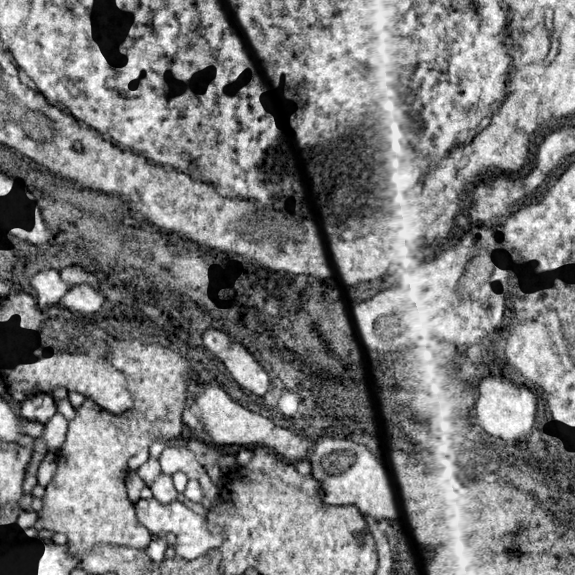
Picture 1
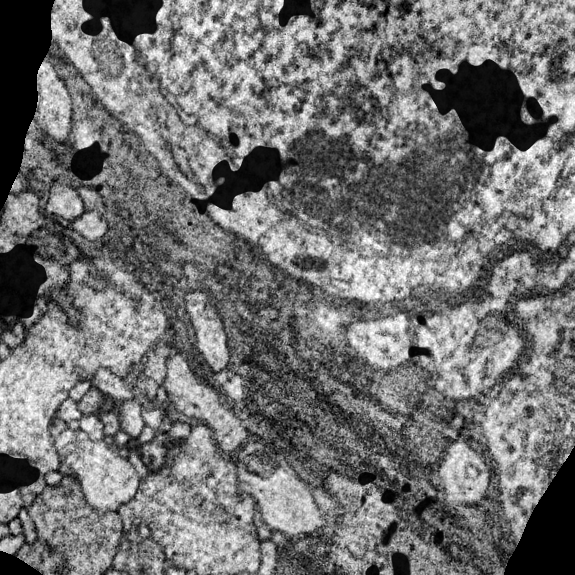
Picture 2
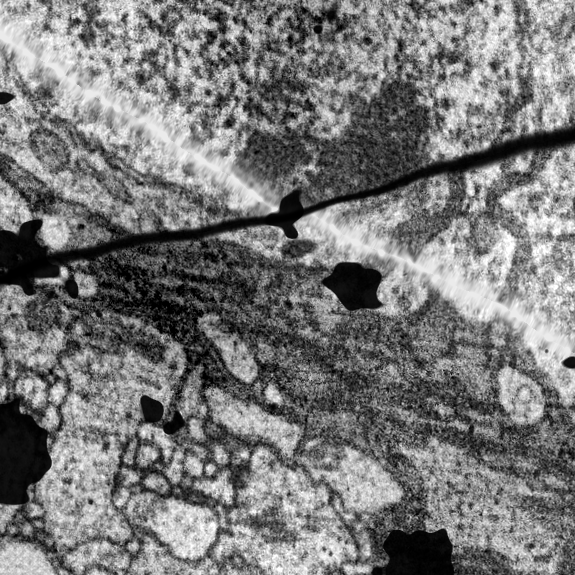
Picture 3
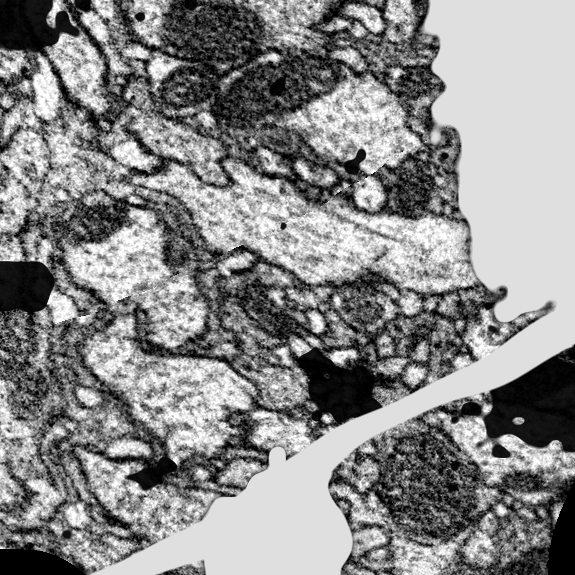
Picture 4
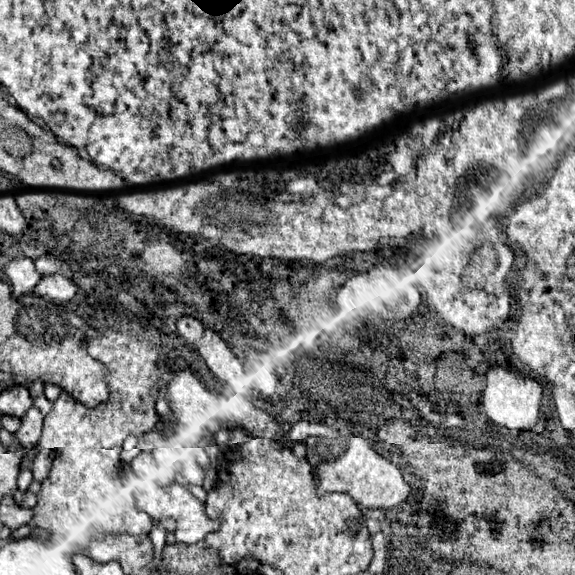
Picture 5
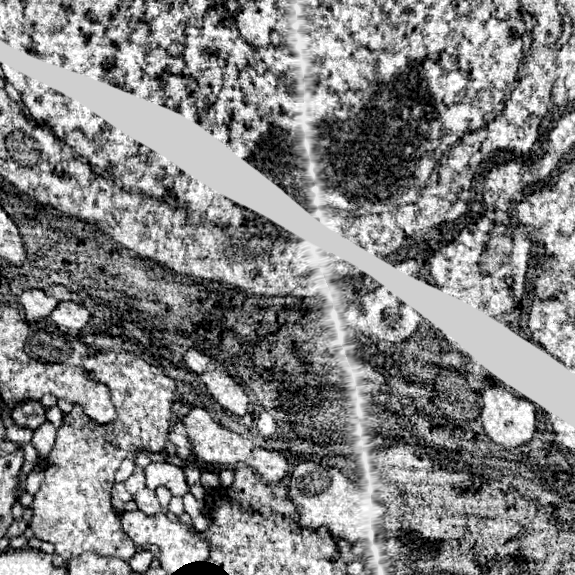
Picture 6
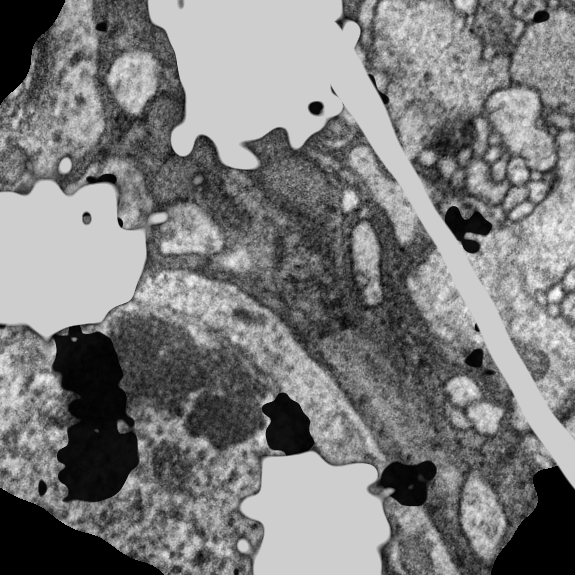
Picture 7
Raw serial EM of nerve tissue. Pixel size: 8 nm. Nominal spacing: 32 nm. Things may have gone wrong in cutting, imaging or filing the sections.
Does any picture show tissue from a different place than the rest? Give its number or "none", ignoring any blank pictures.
4

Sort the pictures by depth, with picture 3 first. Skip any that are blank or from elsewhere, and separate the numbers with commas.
3, 2, 7, 6, 1, 5

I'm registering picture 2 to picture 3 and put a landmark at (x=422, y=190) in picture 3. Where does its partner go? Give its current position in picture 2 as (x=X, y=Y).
(x=450, y=261)

